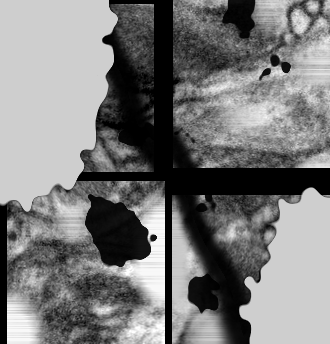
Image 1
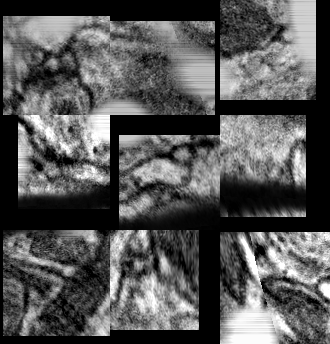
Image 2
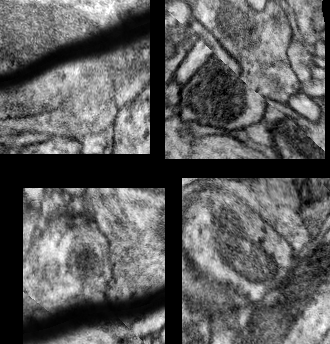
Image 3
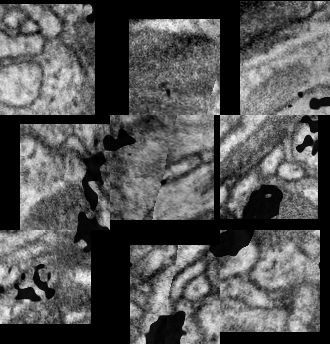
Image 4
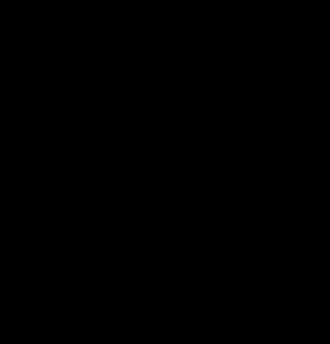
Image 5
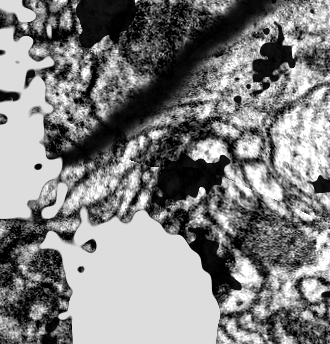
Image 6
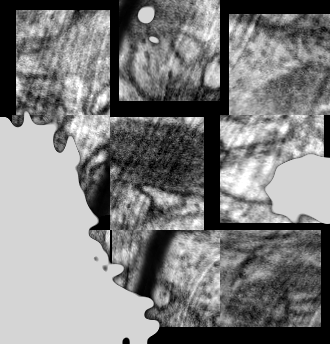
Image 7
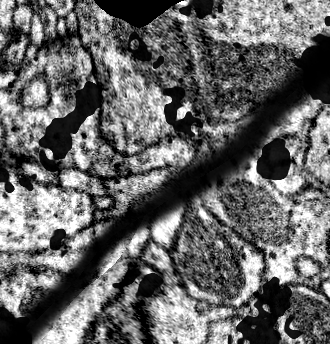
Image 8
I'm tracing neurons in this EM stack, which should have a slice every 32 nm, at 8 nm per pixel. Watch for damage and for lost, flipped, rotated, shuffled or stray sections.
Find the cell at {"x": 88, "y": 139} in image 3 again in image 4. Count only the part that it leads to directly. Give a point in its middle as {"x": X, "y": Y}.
{"x": 268, "y": 167}

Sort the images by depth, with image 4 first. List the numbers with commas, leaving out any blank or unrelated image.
4, 7, 1, 6, 8, 2, 3

